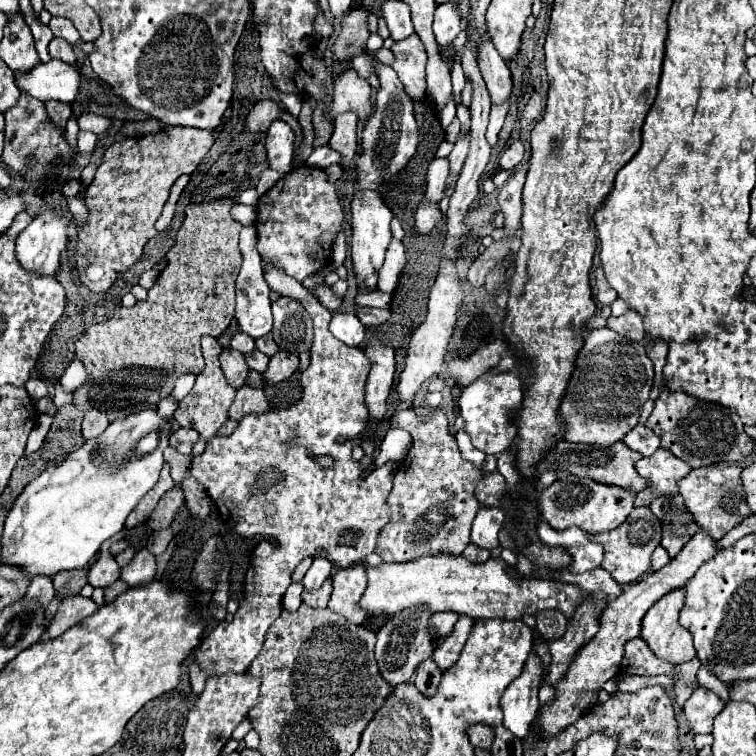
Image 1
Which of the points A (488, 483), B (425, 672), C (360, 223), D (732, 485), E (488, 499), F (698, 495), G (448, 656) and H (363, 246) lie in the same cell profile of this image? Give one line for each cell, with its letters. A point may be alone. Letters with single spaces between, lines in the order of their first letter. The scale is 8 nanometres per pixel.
A E
B
C H
D F
G

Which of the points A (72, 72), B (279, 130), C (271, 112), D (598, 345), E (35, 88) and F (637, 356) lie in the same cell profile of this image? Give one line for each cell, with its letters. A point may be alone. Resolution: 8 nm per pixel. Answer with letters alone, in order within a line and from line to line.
A E
B
C
D F

